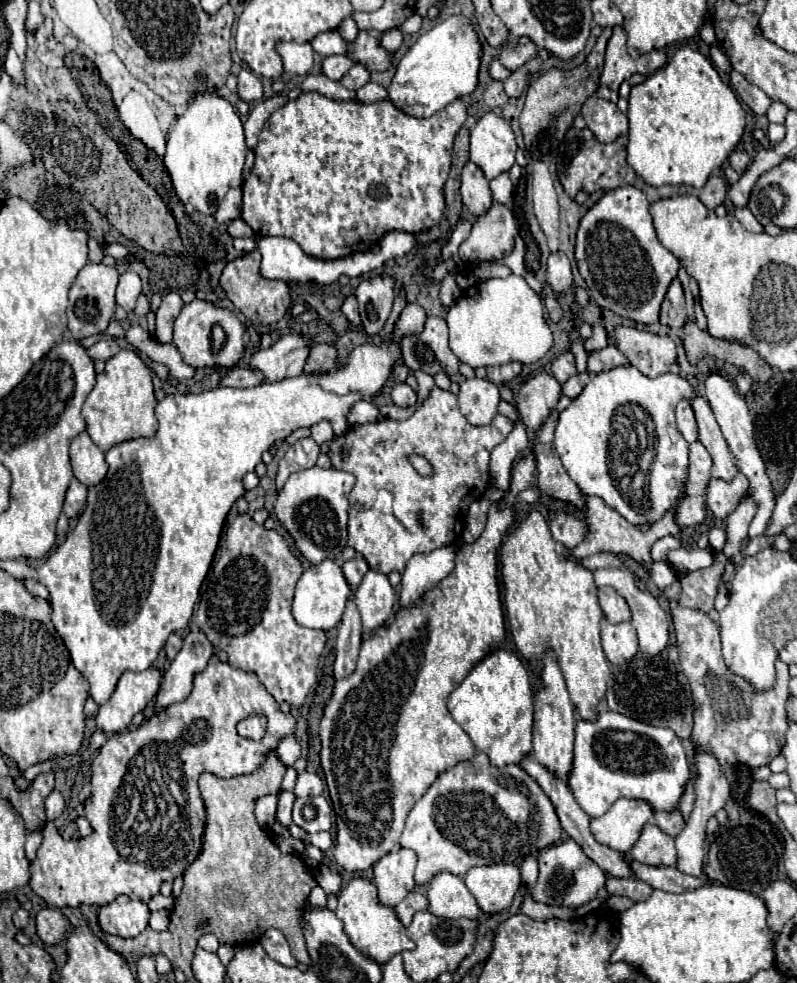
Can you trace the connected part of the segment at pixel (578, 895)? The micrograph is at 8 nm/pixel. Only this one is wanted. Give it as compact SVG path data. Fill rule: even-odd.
M574 839L558 841L546 849L540 851L538 857L540 873L536 885L530 889L530 895L534 901L552 905L552 907L582 907L596 899L598 891L606 885L606 875L598 865L590 865L590 857L582 851L582 847Z

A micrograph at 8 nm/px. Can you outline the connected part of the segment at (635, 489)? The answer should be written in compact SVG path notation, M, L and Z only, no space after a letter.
M632 365L592 375L584 391L560 413L554 449L584 495L600 497L632 525L658 523L666 511L676 509L680 499L684 499L688 483L688 443L676 429L674 409L682 397L694 399L698 395L702 393L680 375L664 373L650 379Z

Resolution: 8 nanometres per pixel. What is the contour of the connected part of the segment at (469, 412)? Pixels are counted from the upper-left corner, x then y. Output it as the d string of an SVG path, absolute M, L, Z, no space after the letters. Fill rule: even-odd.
M466 379L460 383L460 395L458 395L460 411L468 419L470 425L482 427L490 425L492 419L498 413L500 393L494 383L488 379Z

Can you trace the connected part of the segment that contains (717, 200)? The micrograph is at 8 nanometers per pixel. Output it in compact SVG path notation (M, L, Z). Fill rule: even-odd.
M710 177L706 181L706 185L698 191L698 199L708 207L708 209L716 209L724 199L726 199L726 191L728 191L728 185L722 177Z

